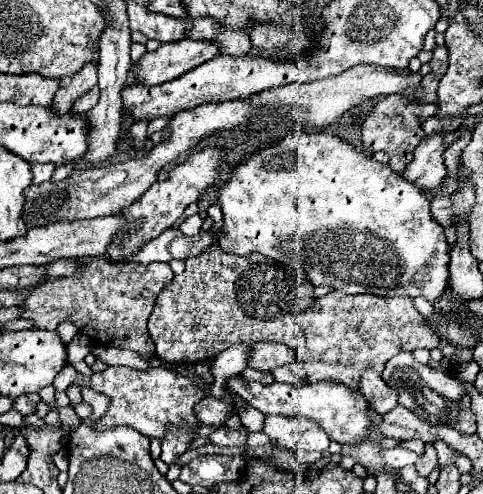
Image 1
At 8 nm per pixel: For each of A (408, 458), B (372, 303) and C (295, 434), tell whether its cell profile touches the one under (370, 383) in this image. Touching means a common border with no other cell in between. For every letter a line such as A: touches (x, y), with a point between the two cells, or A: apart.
A: apart
B: touches (363, 371)
C: apart

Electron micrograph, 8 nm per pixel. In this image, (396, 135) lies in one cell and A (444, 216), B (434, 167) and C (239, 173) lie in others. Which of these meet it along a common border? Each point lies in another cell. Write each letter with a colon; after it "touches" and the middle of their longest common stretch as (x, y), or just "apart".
A: apart
B: touches (412, 154)
C: touches (393, 169)

